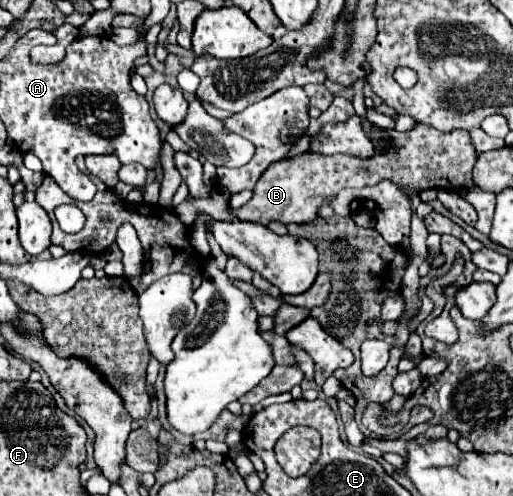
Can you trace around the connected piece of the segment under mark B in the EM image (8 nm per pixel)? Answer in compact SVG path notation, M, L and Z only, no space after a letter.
M417 124L409 132L387 130L391 134L391 150L387 154L375 154L371 160L359 160L343 154L323 156L315 152L297 154L291 160L279 160L271 164L263 178L253 188L253 198L237 210L237 218L243 222L257 222L267 226L277 220L281 224L305 224L317 216L319 206L329 204L329 200L343 188L365 188L389 178L397 186L409 192L421 192L427 188L445 188L459 192L471 186L471 170L475 164L475 150L465 130L439 132L427 124Z

